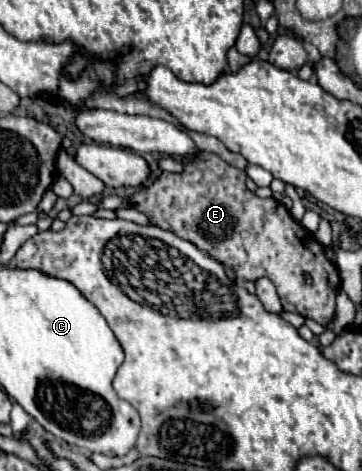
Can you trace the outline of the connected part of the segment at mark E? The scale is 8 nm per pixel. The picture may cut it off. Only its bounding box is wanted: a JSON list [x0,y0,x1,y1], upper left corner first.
[126,151,340,325]

